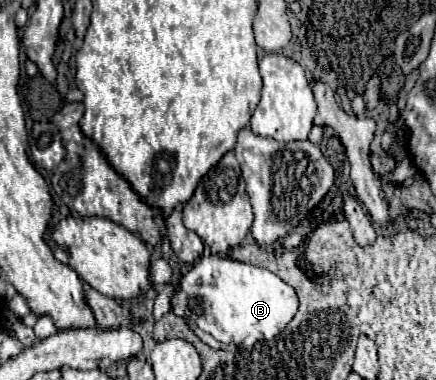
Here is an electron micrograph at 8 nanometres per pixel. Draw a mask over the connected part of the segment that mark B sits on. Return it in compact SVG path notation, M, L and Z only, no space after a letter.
M210 255L200 257L180 279L180 289L176 289L172 299L172 311L184 317L212 349L236 345L251 351L256 342L272 340L290 323L298 311L298 295L294 287L268 269Z

